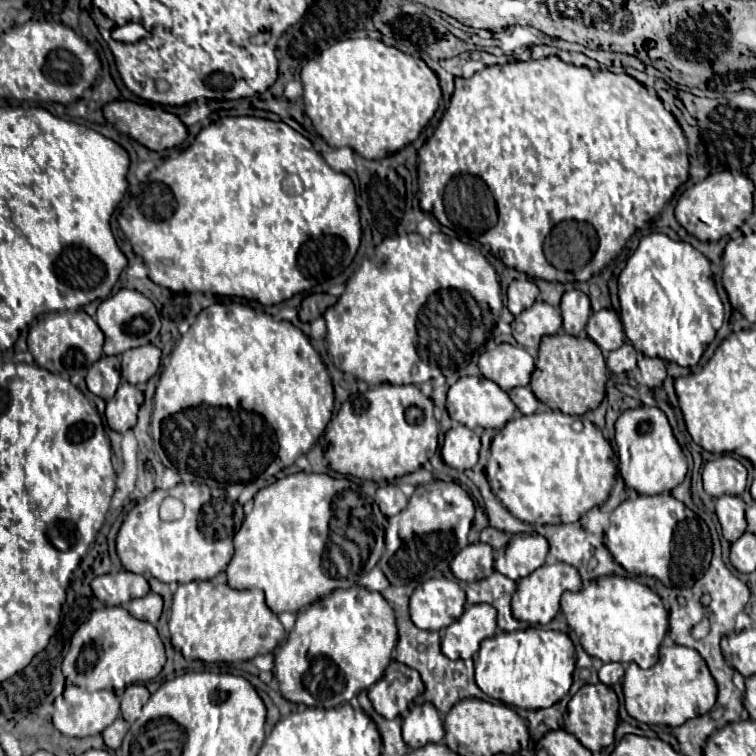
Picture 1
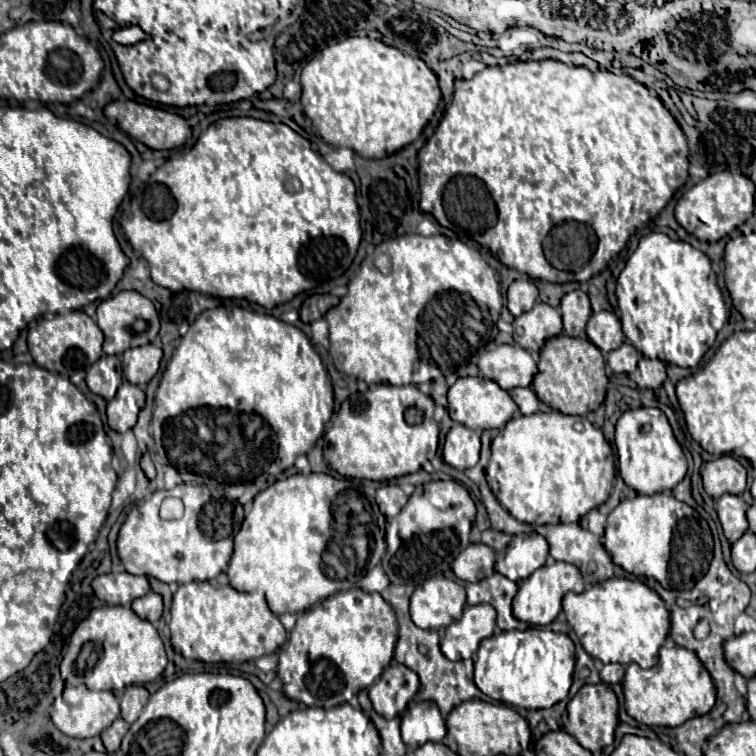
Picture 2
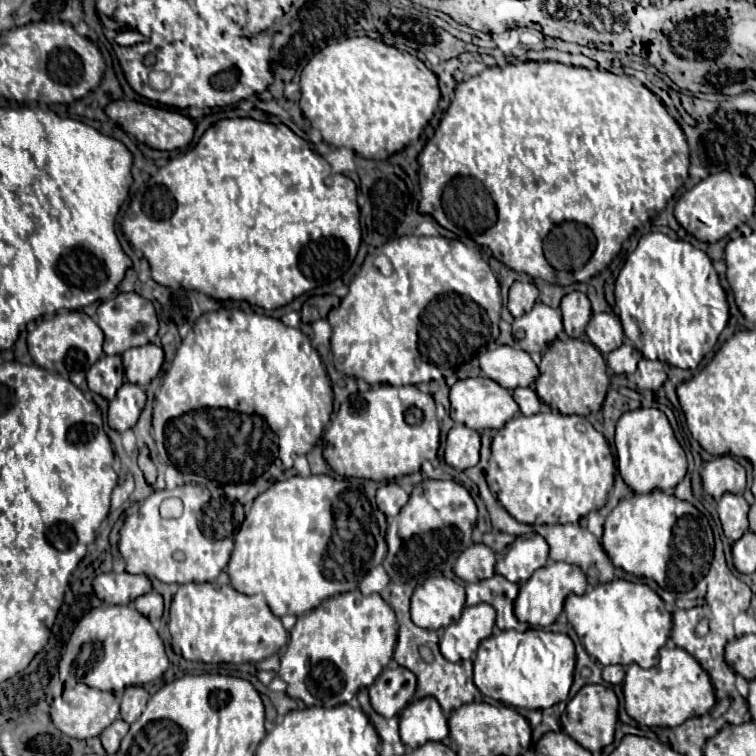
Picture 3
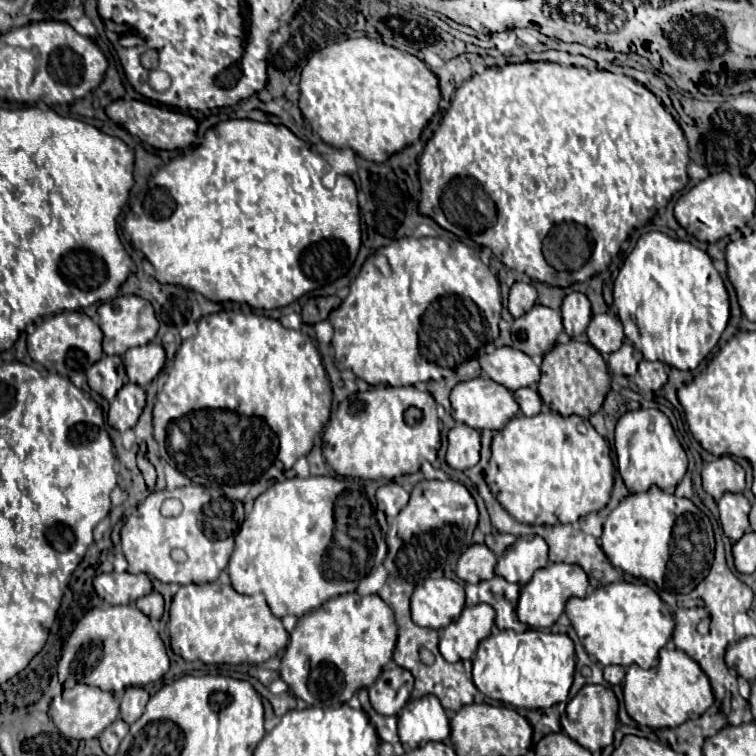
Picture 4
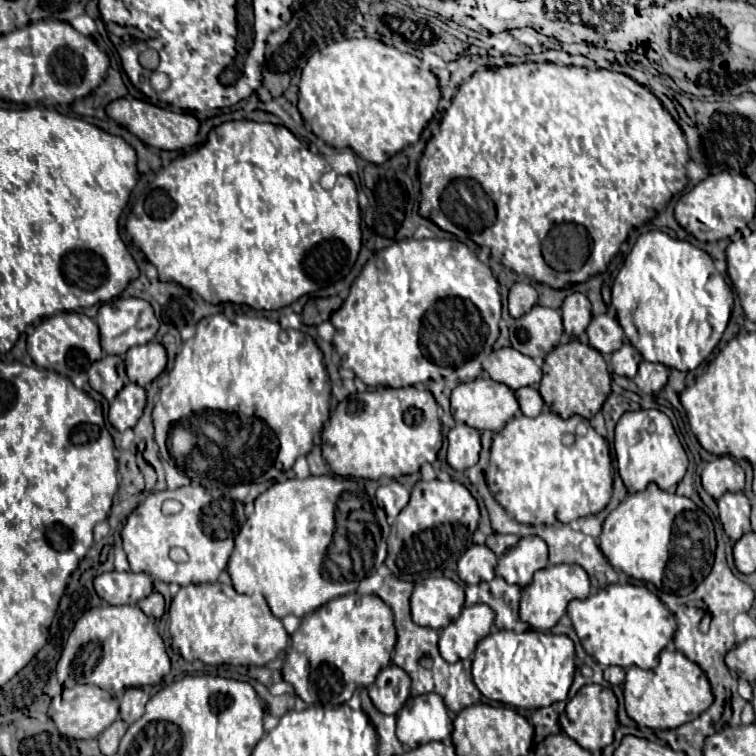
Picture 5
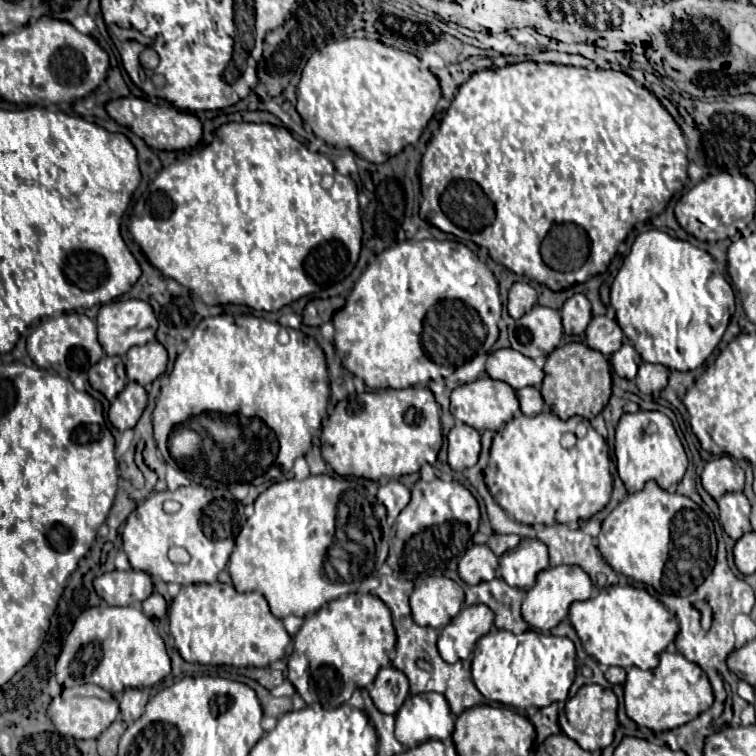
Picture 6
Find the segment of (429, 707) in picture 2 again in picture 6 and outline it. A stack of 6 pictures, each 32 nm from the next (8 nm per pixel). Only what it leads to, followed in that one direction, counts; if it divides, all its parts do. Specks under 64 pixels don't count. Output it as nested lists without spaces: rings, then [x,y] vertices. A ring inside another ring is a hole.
[[[438,692],[408,696],[396,712],[396,738],[414,748],[428,740],[446,740],[454,730],[454,718],[446,698]]]

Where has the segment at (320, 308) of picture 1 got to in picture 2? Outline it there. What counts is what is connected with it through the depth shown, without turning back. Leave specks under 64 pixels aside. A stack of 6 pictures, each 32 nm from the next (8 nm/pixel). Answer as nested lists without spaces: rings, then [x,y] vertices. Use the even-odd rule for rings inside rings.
[[[314,294],[308,296],[300,308],[300,320],[302,322],[314,322],[322,318],[332,306],[338,304],[338,298],[332,294]]]

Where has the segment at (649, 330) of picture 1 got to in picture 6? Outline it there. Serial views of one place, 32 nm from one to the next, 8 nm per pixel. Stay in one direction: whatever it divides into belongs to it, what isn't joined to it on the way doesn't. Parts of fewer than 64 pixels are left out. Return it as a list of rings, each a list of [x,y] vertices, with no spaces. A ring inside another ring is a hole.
[[[648,230],[636,238],[612,282],[610,298],[620,328],[632,340],[642,360],[658,362],[680,372],[698,368],[714,352],[735,311],[734,292],[716,268],[714,258],[690,242],[672,238],[660,230]]]

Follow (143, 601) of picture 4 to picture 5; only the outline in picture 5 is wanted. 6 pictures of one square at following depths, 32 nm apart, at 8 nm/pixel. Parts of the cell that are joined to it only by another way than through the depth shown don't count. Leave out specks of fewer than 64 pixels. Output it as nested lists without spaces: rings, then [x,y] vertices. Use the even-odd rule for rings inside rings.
[[[152,592],[150,596],[146,596],[144,600],[138,602],[138,608],[150,618],[150,620],[158,620],[164,614],[164,598],[158,592]]]

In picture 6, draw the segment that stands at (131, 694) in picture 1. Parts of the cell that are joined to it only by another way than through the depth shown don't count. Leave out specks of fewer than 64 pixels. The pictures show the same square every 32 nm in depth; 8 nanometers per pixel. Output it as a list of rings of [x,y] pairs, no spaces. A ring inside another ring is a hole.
[[[130,688],[128,692],[124,692],[122,702],[120,702],[120,718],[126,724],[136,722],[142,714],[144,714],[144,706],[148,702],[148,694],[144,690],[138,688]]]

